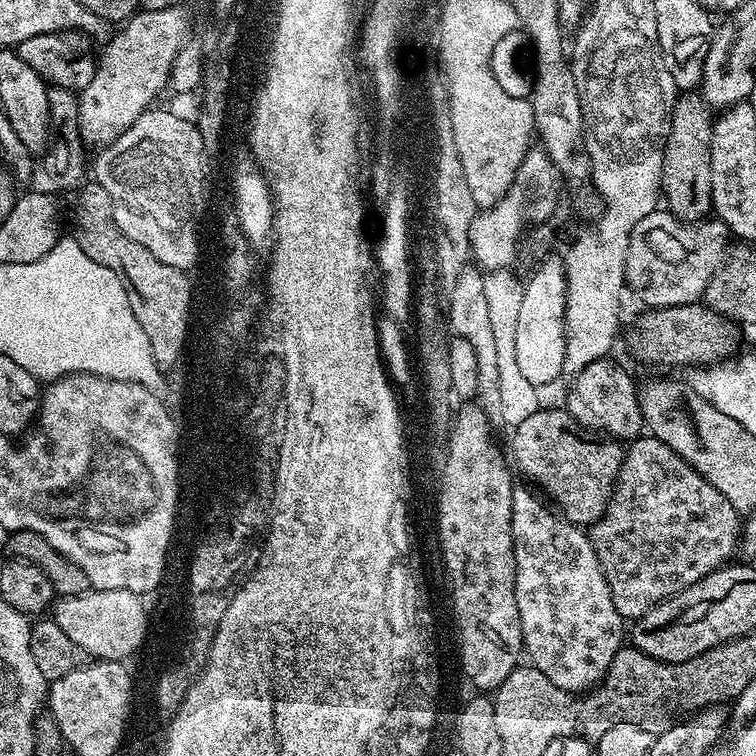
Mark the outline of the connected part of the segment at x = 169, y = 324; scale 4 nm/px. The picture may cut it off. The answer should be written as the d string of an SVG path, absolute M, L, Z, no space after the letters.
M85 183L75 196L71 235L78 242L78 246L82 246L82 250L86 250L90 258L94 258L94 262L114 270L123 278L128 287L134 318L138 318L138 326L142 326L146 338L150 338L150 350L156 354L156 359L169 364L169 361L176 359L183 340L185 309L188 302L188 286L184 277L172 268L164 267L163 262L158 262L158 258L154 258L154 254L146 250L146 246L138 246L138 242L126 238L126 234L118 230L118 209L101 184Z

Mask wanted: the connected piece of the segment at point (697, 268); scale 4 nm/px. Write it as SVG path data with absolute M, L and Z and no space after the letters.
M667 210L646 214L646 218L630 230L624 267L625 285L631 295L633 292L648 308L669 308L703 301L710 278L729 251L728 240L728 227L715 218L685 222Z

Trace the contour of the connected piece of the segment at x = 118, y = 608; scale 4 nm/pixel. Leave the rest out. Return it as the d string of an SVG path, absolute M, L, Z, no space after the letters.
M92 588L82 593L81 596L59 597L50 609L50 616L58 626L62 626L62 630L69 635L77 649L92 655L89 657L96 660L118 660L121 662L128 660L129 651L140 640L144 622L150 617L144 609L144 600L137 593L130 590L102 590L101 588Z

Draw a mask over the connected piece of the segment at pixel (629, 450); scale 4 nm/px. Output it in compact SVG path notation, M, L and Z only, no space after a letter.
M637 436L627 445L616 488L602 518L590 528L594 554L598 554L598 562L606 574L614 598L614 610L618 610L625 621L635 622L654 606L694 586L694 582L706 578L716 569L725 567L735 557L732 555L737 555L741 527L741 513L730 506L725 496L714 490L714 486L710 486L694 466L674 454L674 450L670 450L670 446L657 436Z

